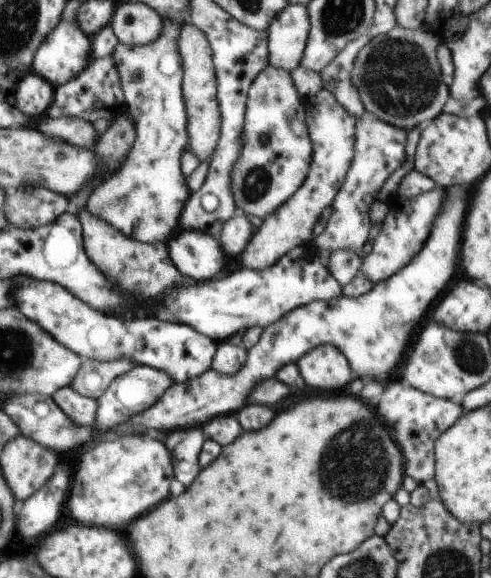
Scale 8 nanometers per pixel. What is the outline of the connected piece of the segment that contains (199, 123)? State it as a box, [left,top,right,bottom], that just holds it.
[176,24,222,160]

